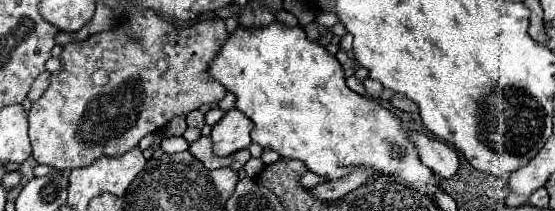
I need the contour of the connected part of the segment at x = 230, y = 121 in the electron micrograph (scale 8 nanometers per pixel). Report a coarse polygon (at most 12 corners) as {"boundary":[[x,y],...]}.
{"boundary":[[237,108],[213,126],[213,152],[229,156],[251,144],[251,120]]}

